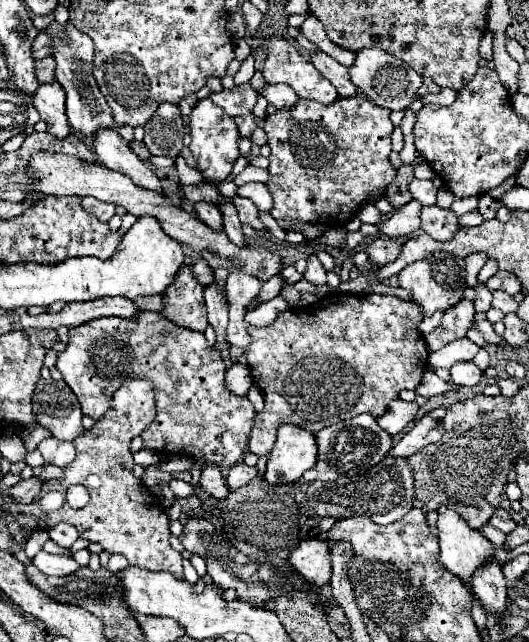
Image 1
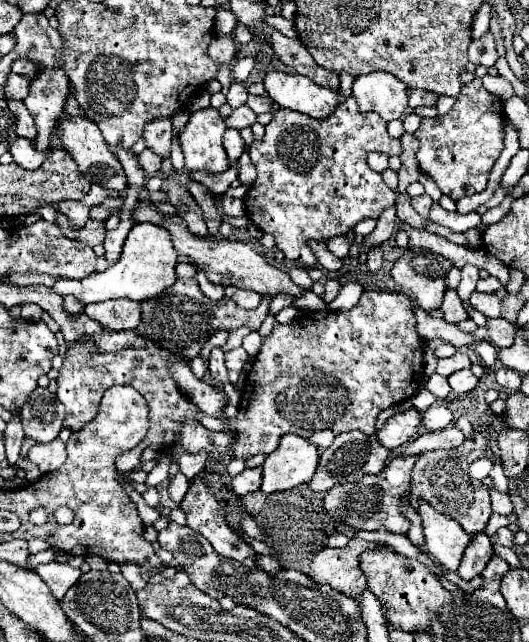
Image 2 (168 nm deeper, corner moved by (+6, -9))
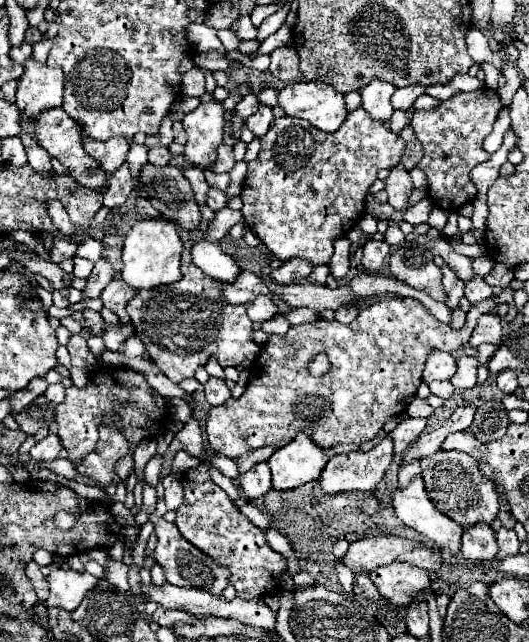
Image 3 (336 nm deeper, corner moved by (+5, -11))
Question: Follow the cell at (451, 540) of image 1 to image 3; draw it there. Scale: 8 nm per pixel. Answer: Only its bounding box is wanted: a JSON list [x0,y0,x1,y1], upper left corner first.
[393,477,463,555]

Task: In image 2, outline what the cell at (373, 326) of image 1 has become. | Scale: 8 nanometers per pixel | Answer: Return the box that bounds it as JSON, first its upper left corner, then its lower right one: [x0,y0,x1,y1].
[226,291,424,459]

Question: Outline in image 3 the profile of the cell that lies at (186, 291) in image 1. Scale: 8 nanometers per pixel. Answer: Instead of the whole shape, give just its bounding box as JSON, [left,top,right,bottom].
[127,257,259,383]

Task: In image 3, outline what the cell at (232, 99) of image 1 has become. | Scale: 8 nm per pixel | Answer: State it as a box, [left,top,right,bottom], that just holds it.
[245,105,273,137]

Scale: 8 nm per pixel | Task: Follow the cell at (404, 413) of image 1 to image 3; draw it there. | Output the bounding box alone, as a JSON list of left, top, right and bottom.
[389,417,427,453]

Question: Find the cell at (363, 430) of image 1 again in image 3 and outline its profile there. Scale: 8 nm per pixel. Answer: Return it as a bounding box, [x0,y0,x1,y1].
[319,437,393,495]

